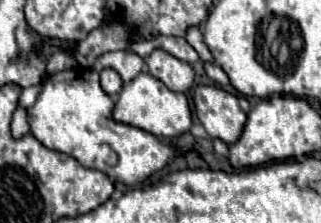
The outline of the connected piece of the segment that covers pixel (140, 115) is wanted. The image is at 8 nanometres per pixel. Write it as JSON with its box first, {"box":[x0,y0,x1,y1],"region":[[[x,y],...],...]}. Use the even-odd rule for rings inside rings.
{"box":[113,73,191,139],"region":[[[139,73],[135,79],[123,83],[123,89],[113,109],[113,119],[139,127],[157,137],[171,139],[183,135],[191,127],[191,109],[187,113],[187,97],[183,93],[169,91],[165,83],[153,77],[151,73]]]}

